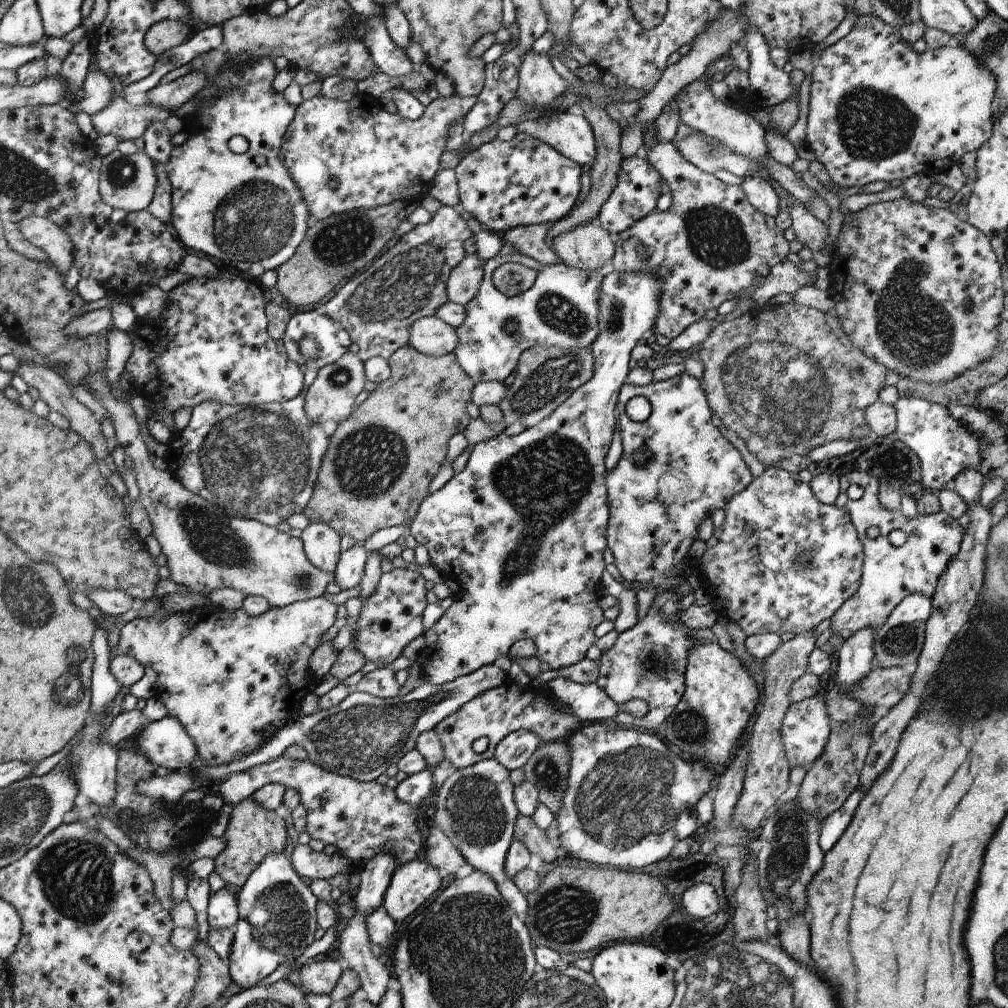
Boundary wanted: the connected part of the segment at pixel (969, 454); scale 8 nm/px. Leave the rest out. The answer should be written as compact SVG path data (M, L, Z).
M899 398L894 404L897 415L896 436L920 460L920 484L926 492L942 492L950 480L963 470L980 470L980 443L987 436L974 435L965 425L957 423L949 410L939 403L918 398Z

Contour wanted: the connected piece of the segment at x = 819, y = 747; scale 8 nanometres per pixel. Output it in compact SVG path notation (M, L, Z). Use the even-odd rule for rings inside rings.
M832 690L826 696L809 697L801 702L790 704L790 708L788 708L786 716L782 720L780 734L782 734L786 758L788 758L791 768L796 766L808 767L824 752L824 746L828 743L831 734L830 718L828 718L828 712L826 712L826 700L832 699L835 694L836 691Z

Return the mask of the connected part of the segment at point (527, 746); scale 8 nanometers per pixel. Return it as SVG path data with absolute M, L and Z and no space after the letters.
M516 730L508 734L495 749L494 758L498 759L507 770L523 769L528 758L534 754L541 744L540 736L532 730Z

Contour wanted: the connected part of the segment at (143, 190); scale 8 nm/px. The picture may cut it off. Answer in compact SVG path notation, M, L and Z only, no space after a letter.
M114 150L108 156L103 157L103 173L100 174L99 179L99 191L102 194L100 199L112 209L127 212L148 209L155 197L158 184L157 163L144 150L131 155L124 155L119 150Z

